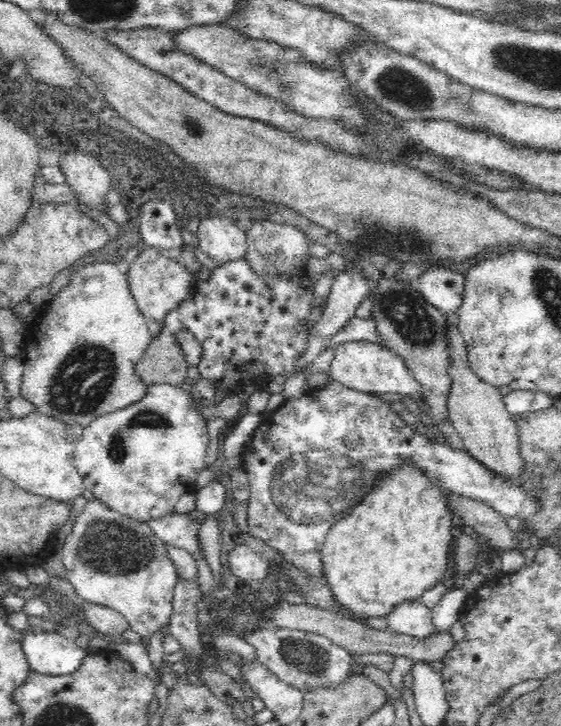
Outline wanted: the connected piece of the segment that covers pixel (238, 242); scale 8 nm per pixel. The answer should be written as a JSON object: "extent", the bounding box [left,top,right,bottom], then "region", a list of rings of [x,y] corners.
{"extent":[195,213,246,264],"region":[[[203,213],[199,217],[199,226],[195,236],[198,237],[199,241],[198,254],[218,259],[219,264],[226,262],[226,260],[246,258],[246,234],[235,226],[232,216],[228,213],[218,216],[206,216]]]}

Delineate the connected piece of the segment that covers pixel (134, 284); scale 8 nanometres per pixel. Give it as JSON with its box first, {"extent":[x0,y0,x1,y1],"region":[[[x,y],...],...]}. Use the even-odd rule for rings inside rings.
{"extent":[127,246,195,320],"region":[[[149,246],[131,263],[127,277],[133,298],[148,320],[160,320],[176,309],[189,296],[195,279],[193,274],[188,272],[188,268],[182,266],[178,260],[164,256],[160,248]]]}

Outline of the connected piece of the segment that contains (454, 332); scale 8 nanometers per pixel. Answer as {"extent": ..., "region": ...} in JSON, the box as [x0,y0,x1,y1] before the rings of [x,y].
{"extent":[443,317,524,480],"region":[[[452,317],[448,318],[443,338],[446,341],[450,368],[447,375],[451,378],[450,390],[447,396],[447,418],[458,431],[467,450],[474,458],[482,461],[492,471],[504,475],[510,480],[519,480],[523,471],[524,461],[518,451],[518,431],[516,424],[510,419],[499,387],[494,386],[474,373],[469,366],[466,343]]]}

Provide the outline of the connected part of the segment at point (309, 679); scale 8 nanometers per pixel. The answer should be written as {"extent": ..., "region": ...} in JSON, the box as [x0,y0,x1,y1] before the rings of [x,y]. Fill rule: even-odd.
{"extent":[237,624,357,691],"region":[[[267,624],[254,629],[242,629],[237,632],[237,636],[253,648],[256,658],[282,682],[301,691],[317,684],[337,685],[343,678],[357,673],[357,666],[350,661],[350,652],[313,632]]]}

